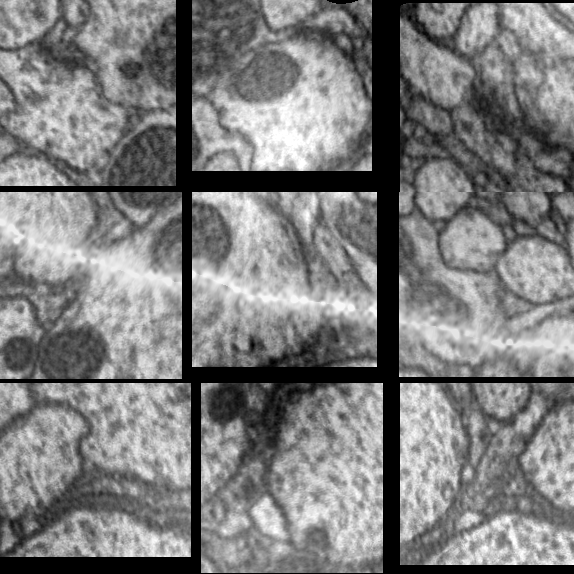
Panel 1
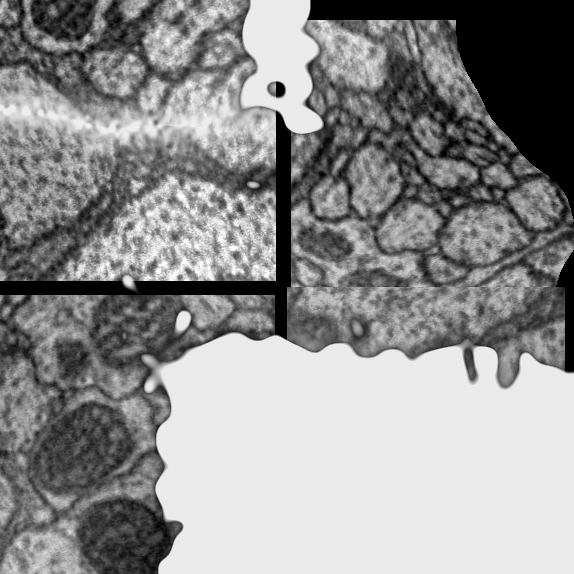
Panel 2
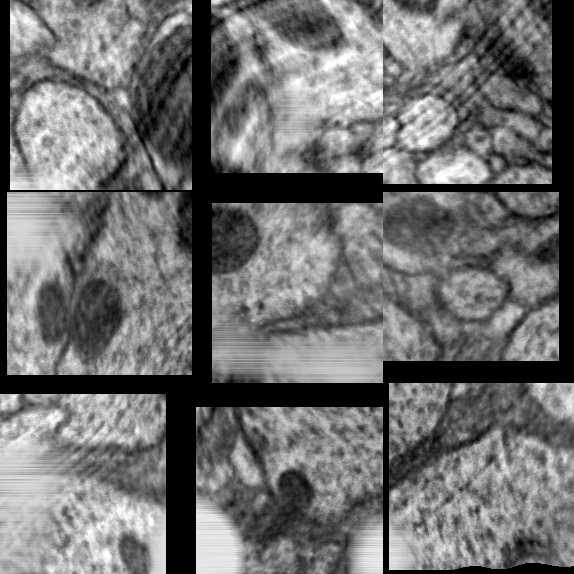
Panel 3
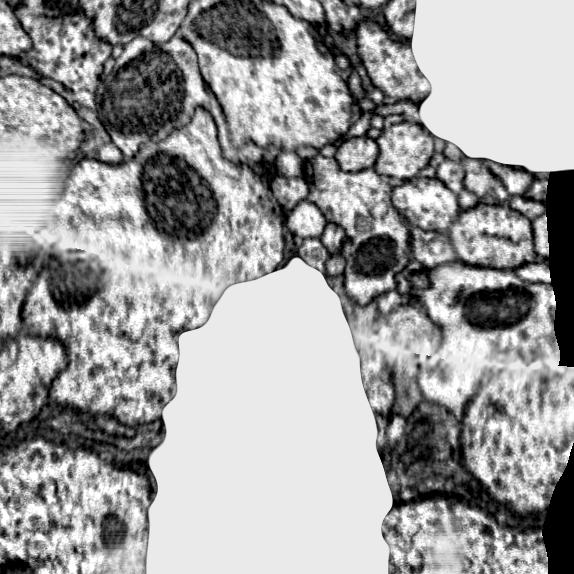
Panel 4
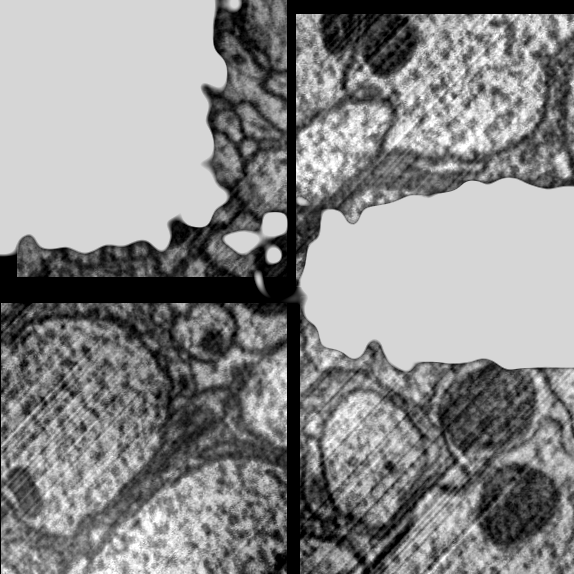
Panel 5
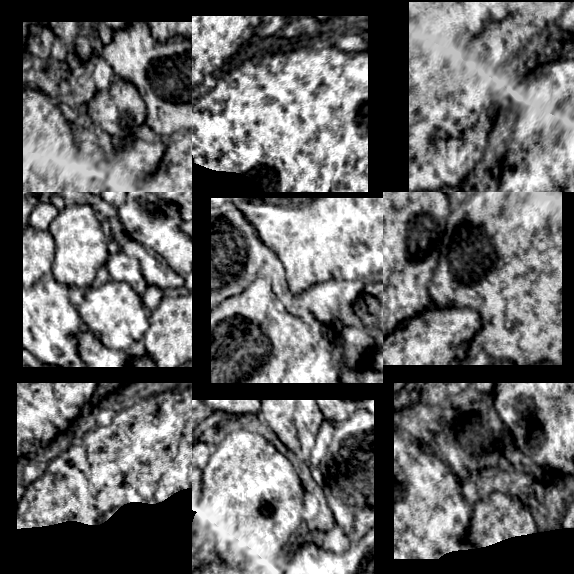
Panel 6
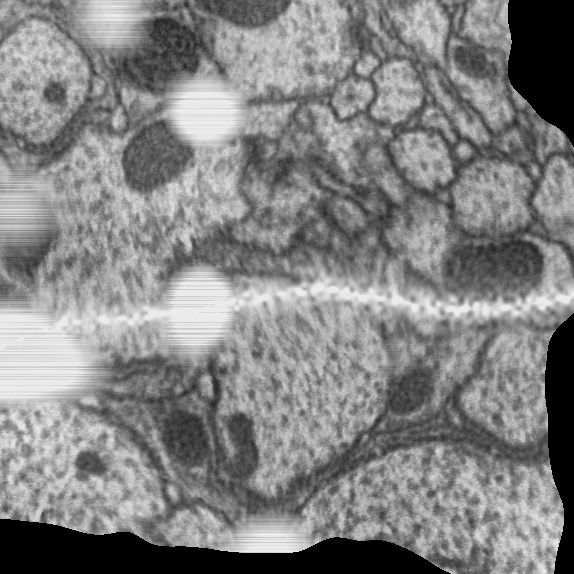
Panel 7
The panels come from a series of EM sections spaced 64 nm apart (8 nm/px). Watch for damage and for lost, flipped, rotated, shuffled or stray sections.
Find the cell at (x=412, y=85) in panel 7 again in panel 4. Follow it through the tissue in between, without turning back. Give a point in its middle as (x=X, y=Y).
(x=406, y=148)

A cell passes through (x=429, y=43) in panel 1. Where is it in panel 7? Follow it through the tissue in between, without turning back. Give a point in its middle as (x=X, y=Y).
(x=421, y=24)

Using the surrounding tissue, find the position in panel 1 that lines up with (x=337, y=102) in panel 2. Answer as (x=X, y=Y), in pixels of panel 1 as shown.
(x=415, y=115)

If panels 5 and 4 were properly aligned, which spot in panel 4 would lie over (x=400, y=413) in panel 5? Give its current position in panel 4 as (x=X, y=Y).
(x=59, y=98)

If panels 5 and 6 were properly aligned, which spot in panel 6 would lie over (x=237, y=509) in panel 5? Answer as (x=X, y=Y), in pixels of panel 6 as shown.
(x=171, y=438)

